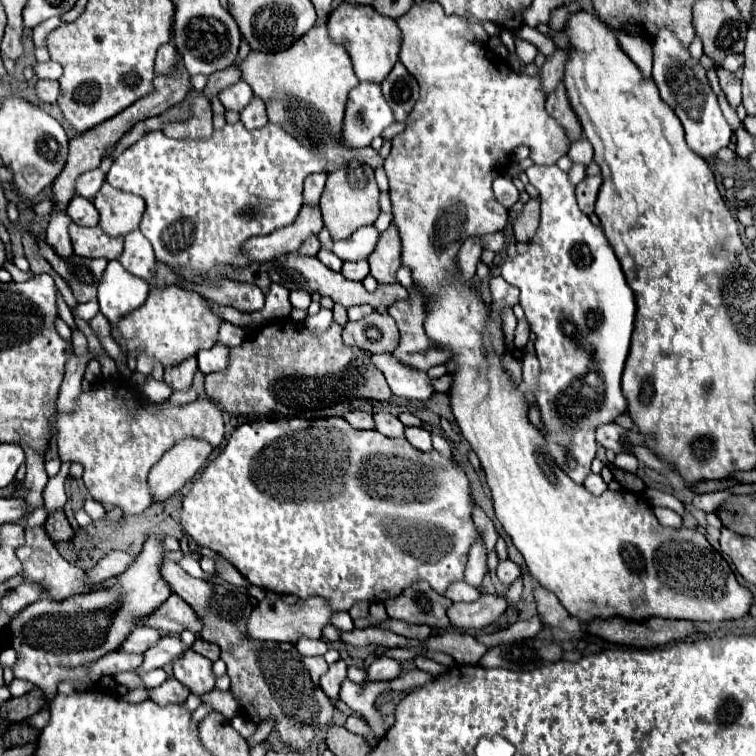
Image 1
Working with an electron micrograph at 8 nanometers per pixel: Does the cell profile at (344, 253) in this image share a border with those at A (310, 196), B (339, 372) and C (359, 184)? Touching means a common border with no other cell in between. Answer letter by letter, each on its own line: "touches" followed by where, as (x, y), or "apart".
A: apart
B: apart
C: touches (352, 232)

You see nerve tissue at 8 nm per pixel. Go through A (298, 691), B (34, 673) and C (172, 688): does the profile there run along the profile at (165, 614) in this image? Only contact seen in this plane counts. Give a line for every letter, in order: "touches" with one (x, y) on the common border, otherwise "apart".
A: touches (191, 608)
B: touches (154, 608)
C: apart

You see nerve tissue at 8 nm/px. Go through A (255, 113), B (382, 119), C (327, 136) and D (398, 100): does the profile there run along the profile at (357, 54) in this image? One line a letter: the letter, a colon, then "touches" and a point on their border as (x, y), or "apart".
A: apart
B: touches (369, 81)
C: touches (345, 50)
D: touches (389, 72)

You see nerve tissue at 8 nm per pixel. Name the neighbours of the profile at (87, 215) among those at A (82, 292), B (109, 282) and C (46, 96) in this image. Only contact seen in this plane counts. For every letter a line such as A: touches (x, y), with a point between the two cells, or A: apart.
A: apart
B: apart
C: apart

